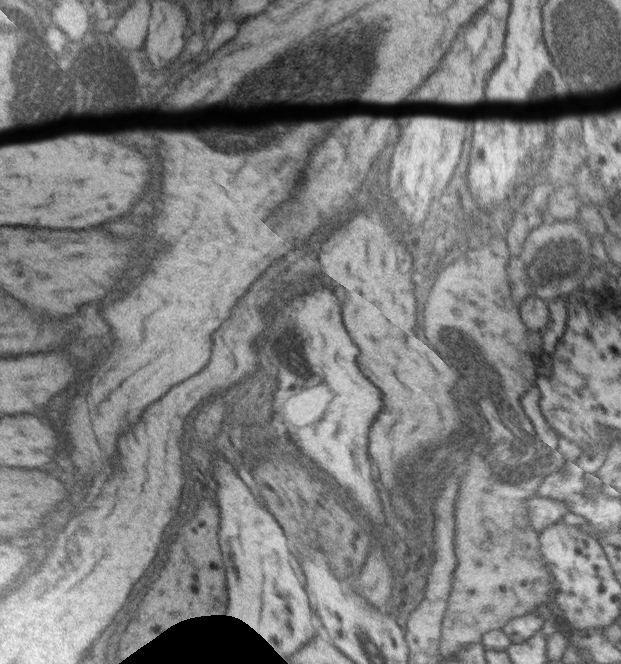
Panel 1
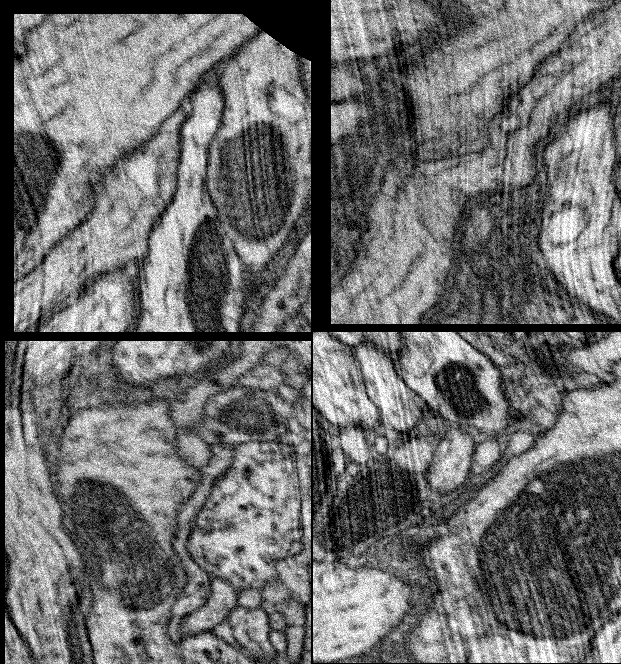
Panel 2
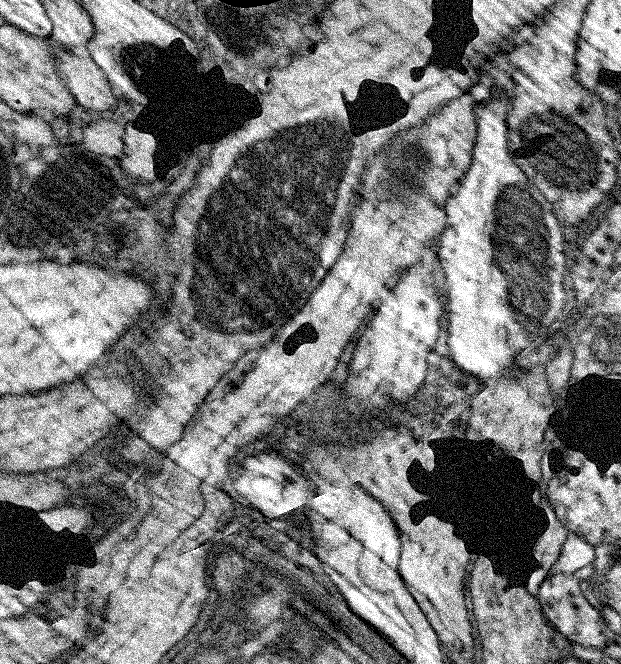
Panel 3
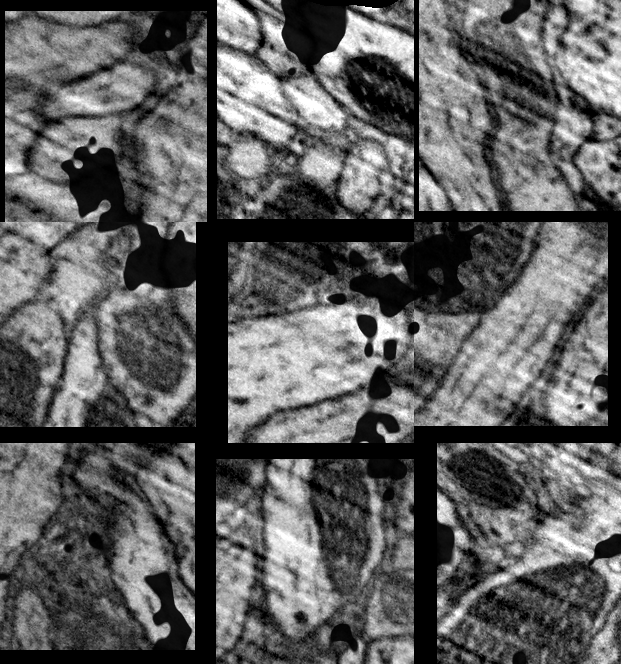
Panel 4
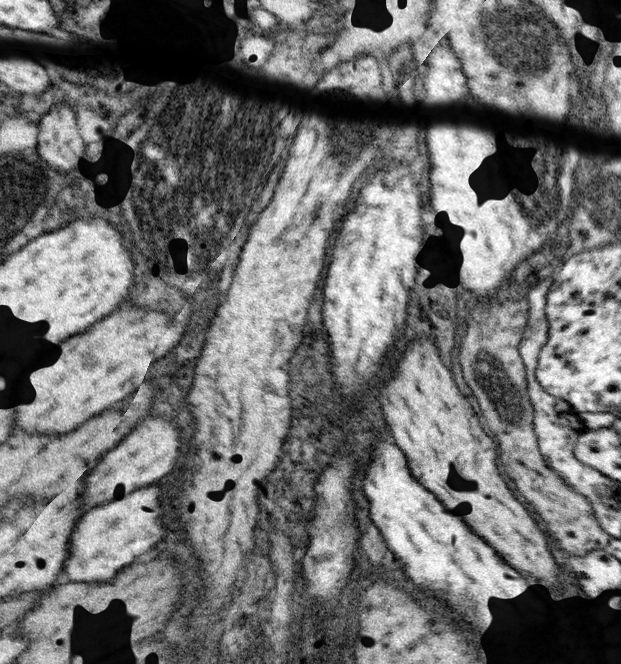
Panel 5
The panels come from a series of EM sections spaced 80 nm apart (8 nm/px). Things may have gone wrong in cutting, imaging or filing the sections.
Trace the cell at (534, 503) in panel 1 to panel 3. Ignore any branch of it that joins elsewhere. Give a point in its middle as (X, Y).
(574, 555)

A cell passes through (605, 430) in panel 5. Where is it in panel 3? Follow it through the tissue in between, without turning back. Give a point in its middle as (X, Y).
(560, 598)

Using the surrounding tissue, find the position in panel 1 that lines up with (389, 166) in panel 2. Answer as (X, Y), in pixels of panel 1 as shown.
(119, 416)

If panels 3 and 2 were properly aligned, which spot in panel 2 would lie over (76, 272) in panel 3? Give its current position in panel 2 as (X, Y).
(371, 573)

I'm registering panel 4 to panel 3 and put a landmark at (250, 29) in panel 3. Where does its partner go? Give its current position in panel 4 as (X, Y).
(506, 480)

